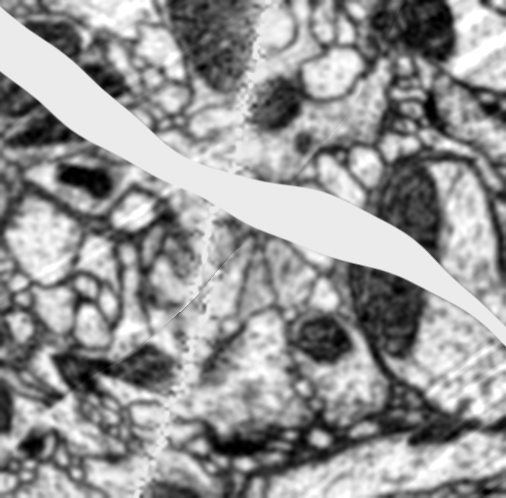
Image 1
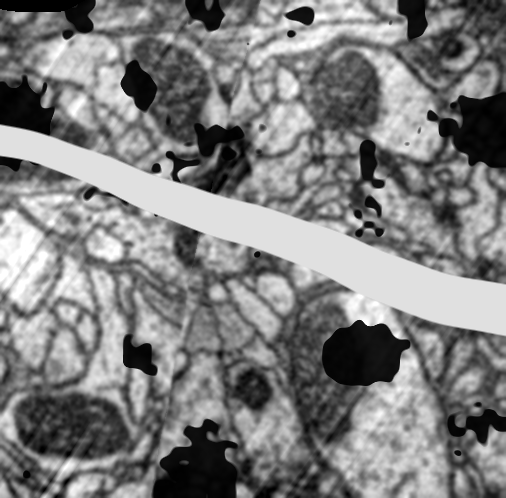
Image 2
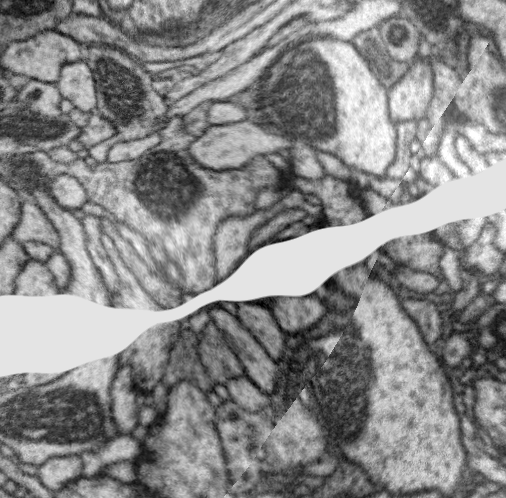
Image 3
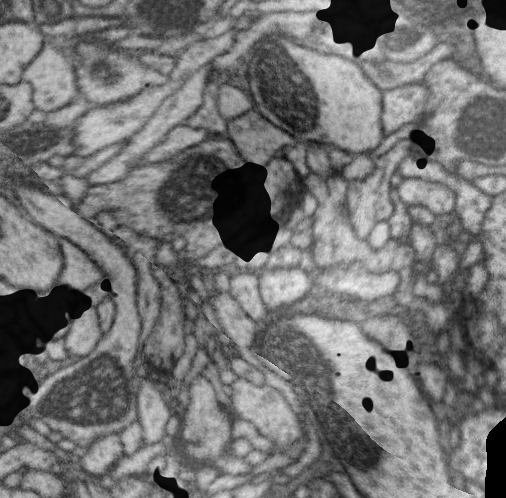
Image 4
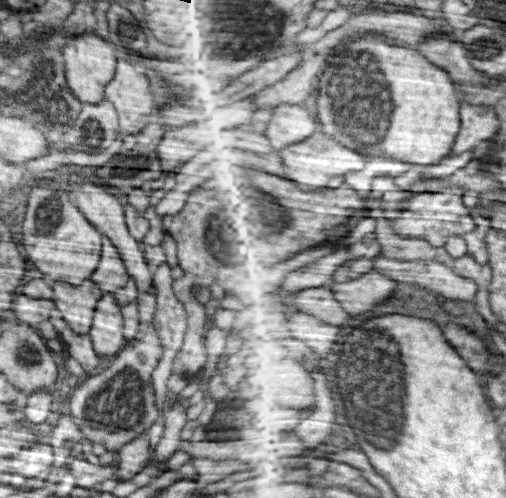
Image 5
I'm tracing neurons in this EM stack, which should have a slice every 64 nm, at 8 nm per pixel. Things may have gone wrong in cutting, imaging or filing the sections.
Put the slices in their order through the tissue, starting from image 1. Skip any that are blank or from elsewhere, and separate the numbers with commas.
1, 2, 3, 4, 5

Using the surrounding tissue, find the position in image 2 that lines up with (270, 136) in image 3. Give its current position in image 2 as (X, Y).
(313, 114)

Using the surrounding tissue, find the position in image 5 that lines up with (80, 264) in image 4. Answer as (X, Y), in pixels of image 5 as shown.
(112, 269)

